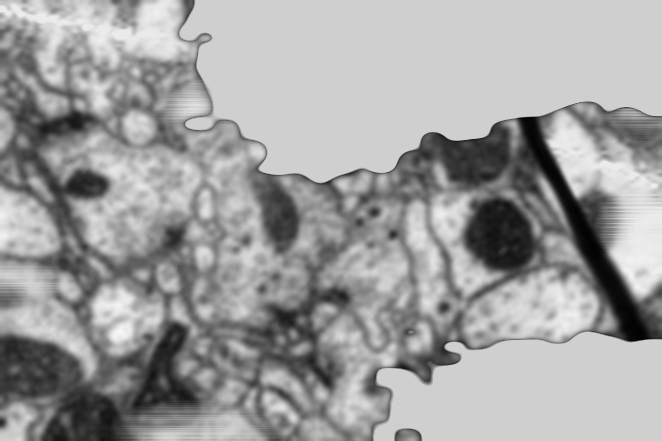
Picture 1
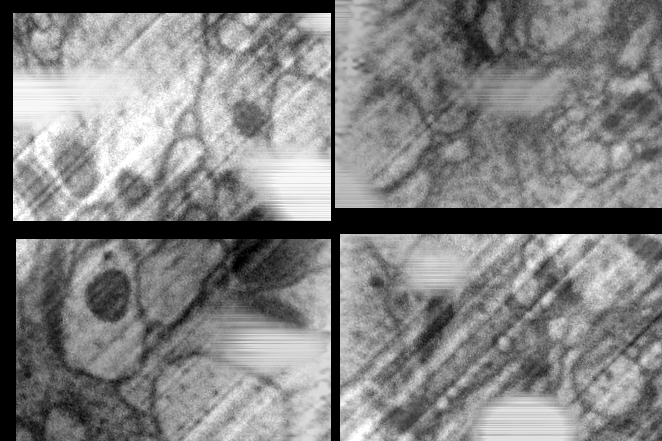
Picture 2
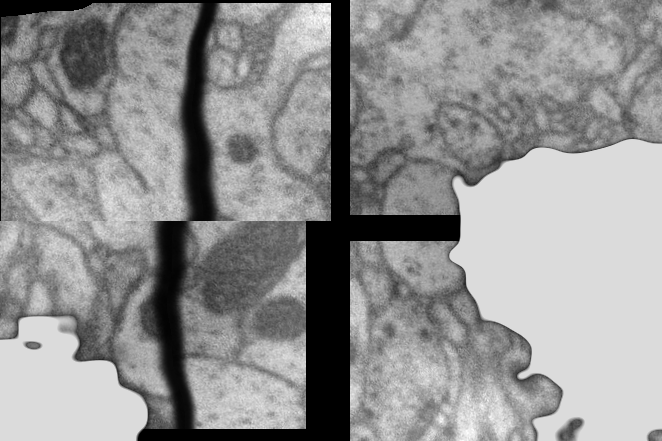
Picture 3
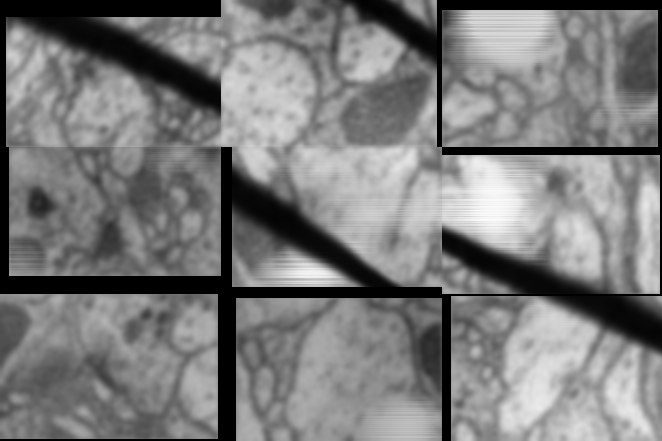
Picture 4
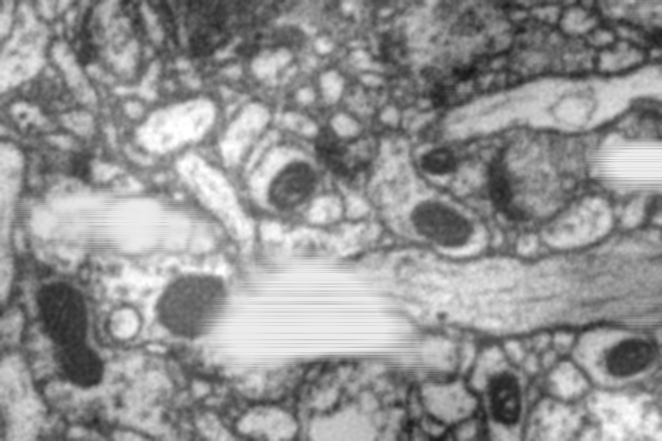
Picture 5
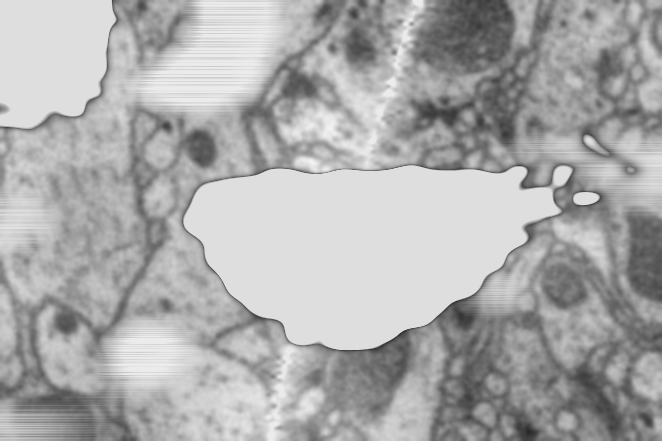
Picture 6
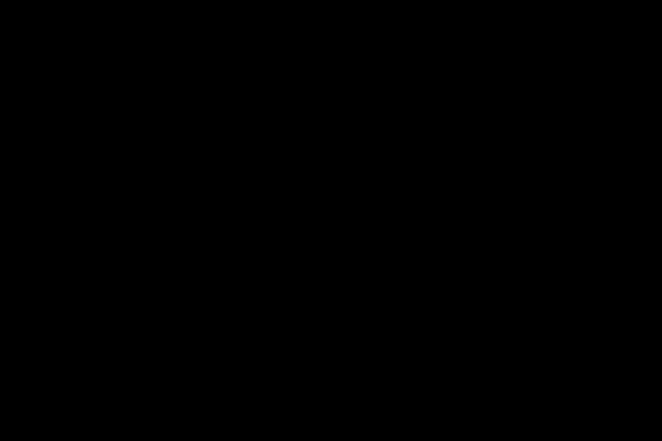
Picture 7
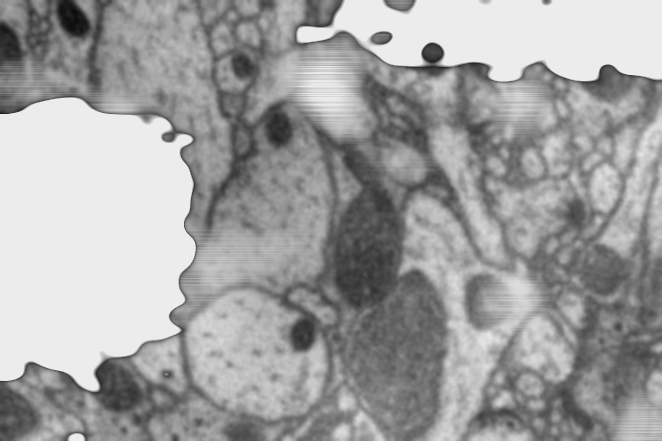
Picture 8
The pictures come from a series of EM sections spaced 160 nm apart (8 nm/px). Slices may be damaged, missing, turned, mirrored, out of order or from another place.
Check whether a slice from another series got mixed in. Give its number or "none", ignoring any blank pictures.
5

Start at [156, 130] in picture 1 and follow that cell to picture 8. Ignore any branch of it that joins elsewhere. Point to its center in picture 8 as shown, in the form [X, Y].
[605, 182]

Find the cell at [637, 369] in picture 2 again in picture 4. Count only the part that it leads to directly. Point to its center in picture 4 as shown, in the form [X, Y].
[459, 109]

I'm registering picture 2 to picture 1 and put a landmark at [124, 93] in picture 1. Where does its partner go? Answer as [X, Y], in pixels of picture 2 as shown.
[600, 129]

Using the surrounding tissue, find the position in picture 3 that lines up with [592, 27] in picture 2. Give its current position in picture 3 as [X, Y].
[624, 56]

